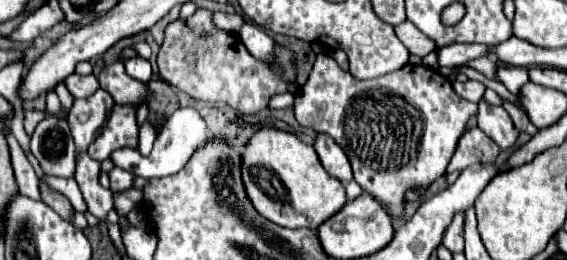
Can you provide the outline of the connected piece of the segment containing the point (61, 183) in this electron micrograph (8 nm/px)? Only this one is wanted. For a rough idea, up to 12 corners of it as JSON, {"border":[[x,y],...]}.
{"border":[[41,178],[47,186],[67,196],[77,212],[87,204],[73,178]]}

